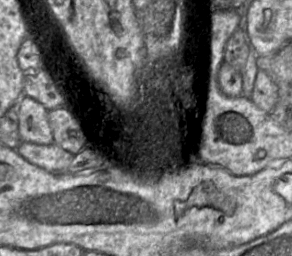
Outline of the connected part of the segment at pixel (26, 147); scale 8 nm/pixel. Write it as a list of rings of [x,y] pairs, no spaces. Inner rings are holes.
[[[21,142],[16,151],[26,161],[47,172],[66,169],[75,157],[55,143],[39,145],[30,142]]]

